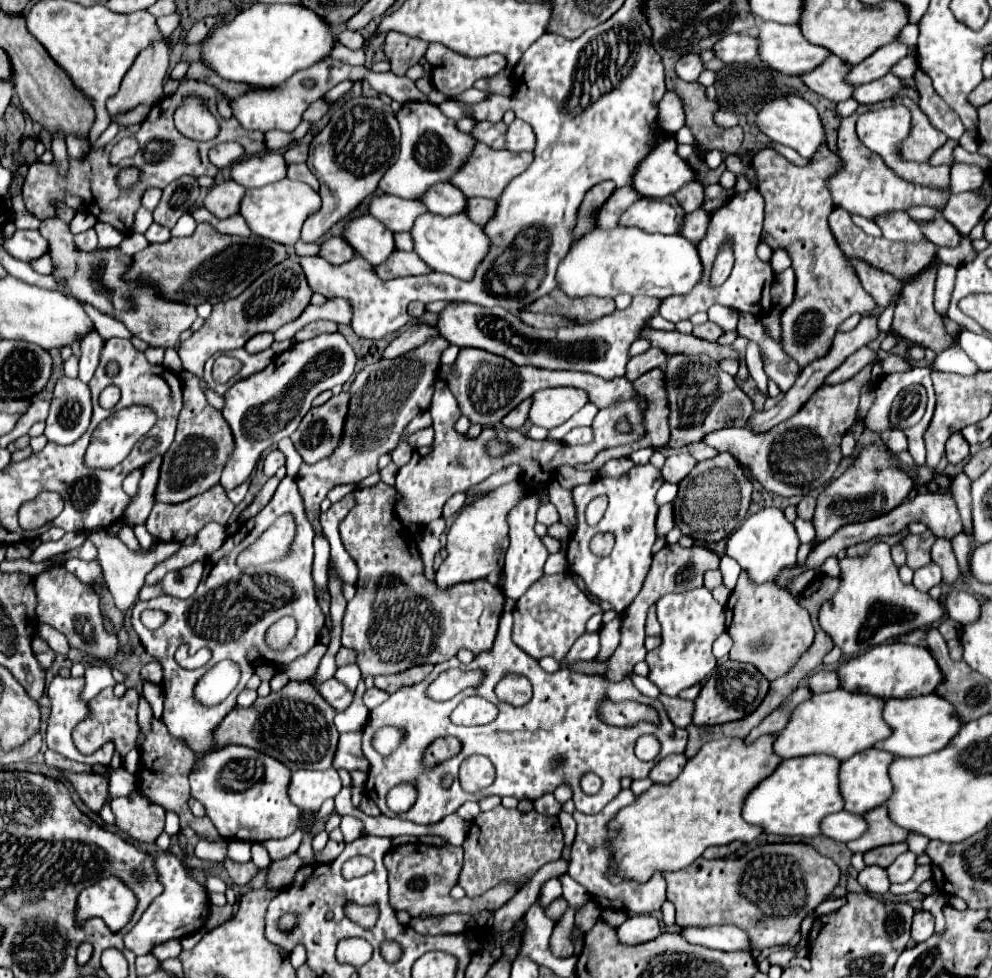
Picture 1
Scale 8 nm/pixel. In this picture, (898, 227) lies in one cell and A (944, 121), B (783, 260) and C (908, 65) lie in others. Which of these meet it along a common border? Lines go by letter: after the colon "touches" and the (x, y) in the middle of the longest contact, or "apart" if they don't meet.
A: apart
B: apart
C: apart

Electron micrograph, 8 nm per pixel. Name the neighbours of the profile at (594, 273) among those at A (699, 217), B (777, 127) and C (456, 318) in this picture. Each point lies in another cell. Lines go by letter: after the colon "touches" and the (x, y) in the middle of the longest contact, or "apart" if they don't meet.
A: touches (686, 238)
B: apart
C: touches (647, 295)

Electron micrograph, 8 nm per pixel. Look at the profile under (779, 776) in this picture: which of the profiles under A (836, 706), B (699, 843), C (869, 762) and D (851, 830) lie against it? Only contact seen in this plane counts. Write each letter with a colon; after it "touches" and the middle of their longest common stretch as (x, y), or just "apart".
A: touches (812, 754)
B: touches (749, 793)
C: touches (838, 786)
D: touches (825, 817)

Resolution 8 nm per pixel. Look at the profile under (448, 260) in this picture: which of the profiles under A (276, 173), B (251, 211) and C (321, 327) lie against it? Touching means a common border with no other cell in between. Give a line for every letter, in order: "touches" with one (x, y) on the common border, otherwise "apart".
A: apart
B: apart
C: apart

